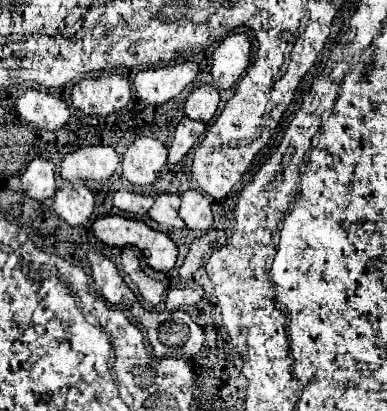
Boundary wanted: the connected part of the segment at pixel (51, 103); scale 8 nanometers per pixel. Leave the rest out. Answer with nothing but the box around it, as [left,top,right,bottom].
[16,90,70,130]

